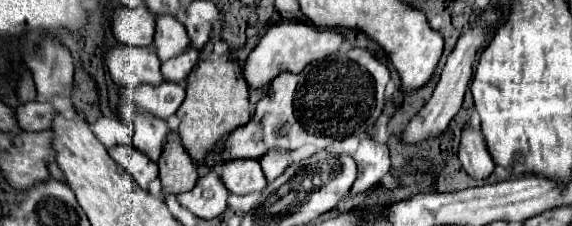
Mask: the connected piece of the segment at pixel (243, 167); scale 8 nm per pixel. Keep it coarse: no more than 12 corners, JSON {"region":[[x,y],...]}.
{"region":[[236,158],[222,168],[222,182],[238,196],[268,184],[258,160]]}

